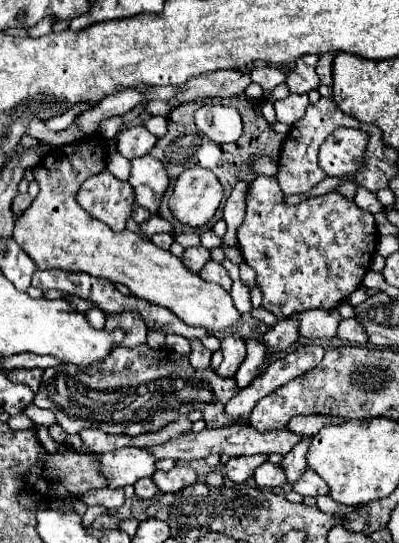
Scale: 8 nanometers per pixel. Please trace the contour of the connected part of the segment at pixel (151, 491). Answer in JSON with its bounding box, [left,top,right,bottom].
[134,477,158,499]

